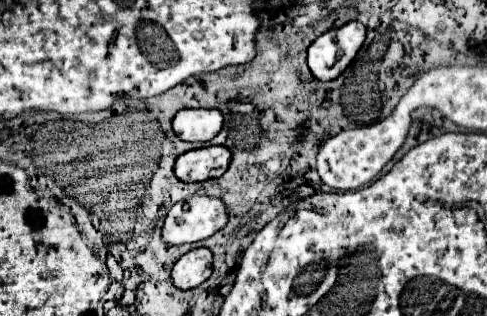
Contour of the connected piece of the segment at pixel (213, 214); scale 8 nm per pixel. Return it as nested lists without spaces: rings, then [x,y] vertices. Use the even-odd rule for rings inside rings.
[[[190,196],[188,200],[174,204],[166,214],[162,240],[170,246],[198,242],[224,228],[226,220],[228,212],[218,198]]]

